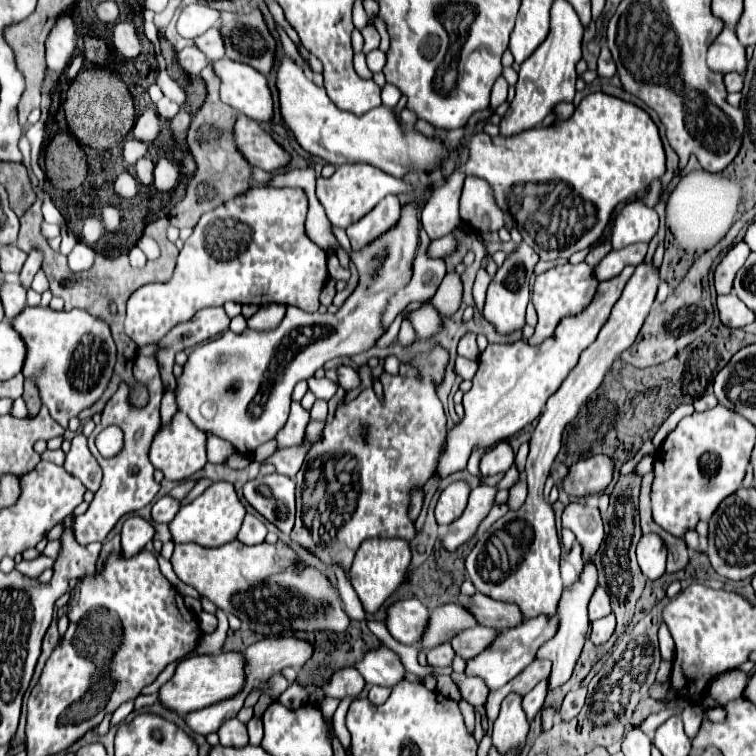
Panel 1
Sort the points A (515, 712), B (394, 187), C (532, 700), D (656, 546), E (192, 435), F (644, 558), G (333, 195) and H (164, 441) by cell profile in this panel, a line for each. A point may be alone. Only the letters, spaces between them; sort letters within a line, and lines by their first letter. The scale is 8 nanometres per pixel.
A
B G
C
D F
E H

